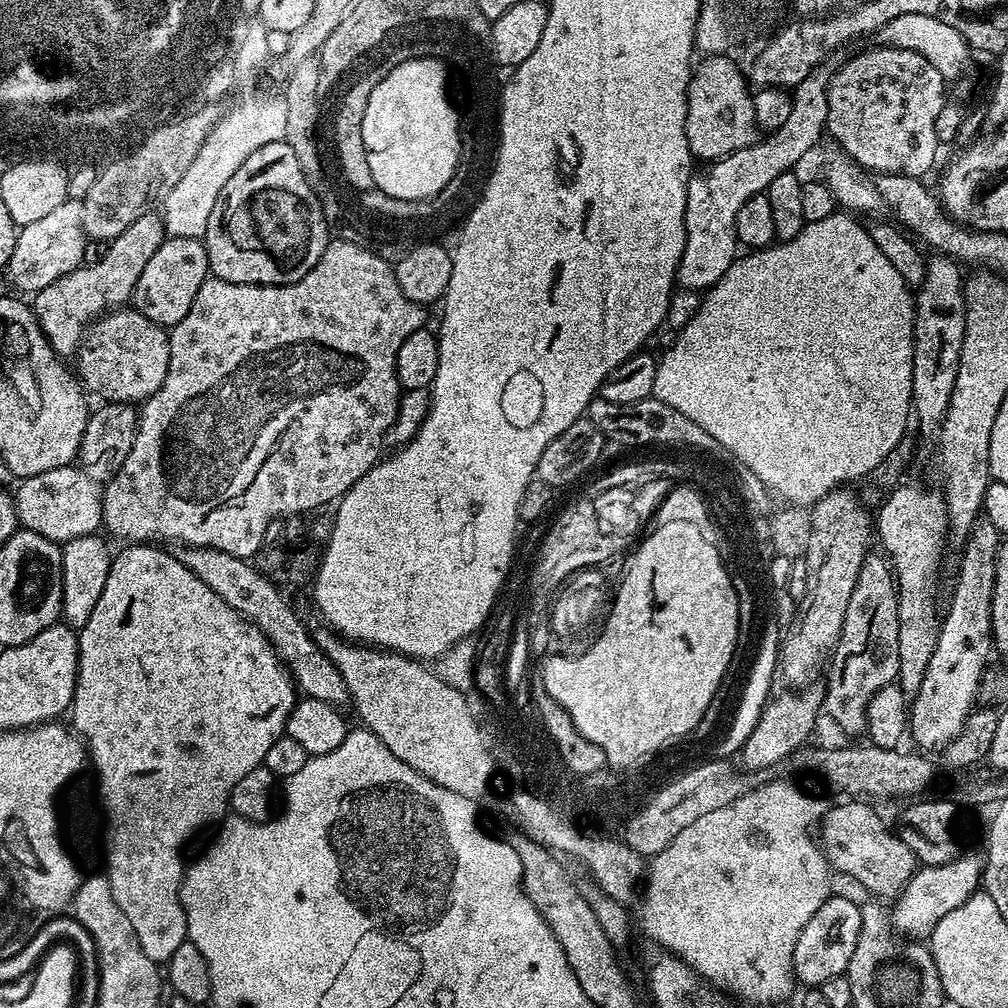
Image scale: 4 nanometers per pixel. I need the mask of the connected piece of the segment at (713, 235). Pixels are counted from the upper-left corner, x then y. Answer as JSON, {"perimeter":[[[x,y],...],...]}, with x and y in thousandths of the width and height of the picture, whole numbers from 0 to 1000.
{"perimeter":[[[820,66],[809,67],[785,88],[786,108],[784,117],[776,121],[764,134],[753,141],[732,149],[715,159],[688,170],[681,188],[681,244],[675,257],[671,276],[676,287],[701,288],[711,282],[732,256],[730,217],[732,208],[745,194],[761,191],[764,181],[774,171],[785,171],[790,162],[809,145],[821,125]]]}

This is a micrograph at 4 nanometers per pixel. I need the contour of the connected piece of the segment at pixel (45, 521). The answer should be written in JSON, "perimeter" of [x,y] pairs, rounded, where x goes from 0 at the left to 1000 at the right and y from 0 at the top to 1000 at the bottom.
{"perimeter":[[[68,462],[58,466],[46,466],[46,470],[25,472],[19,477],[20,485],[15,485],[16,515],[20,524],[34,526],[55,540],[63,541],[66,536],[92,531],[100,523],[103,515],[103,486],[100,477],[90,467],[78,462]]]}

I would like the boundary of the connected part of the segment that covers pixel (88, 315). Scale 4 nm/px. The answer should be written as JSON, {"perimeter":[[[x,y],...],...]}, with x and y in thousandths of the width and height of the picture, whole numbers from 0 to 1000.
{"perimeter":[[[155,208],[142,210],[125,224],[125,228],[121,228],[121,232],[117,232],[117,236],[109,239],[97,260],[83,262],[35,291],[36,317],[59,353],[67,355],[70,349],[72,352],[92,318],[130,299],[131,289],[137,276],[141,276],[145,260],[149,260],[153,248],[161,244],[164,236],[160,211]]]}

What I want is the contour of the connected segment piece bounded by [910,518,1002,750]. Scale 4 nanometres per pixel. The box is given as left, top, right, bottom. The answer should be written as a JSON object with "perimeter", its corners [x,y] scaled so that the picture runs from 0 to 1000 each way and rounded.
{"perimeter":[[[972,514],[954,541],[952,568],[944,583],[940,608],[936,608],[932,616],[933,628],[927,649],[923,649],[923,661],[919,661],[919,673],[915,673],[911,688],[903,694],[903,734],[910,738],[906,738],[910,743],[939,743],[955,726],[960,709],[969,701],[972,675],[982,659],[980,650],[986,647],[984,586],[993,535],[994,529],[979,514]]]}

